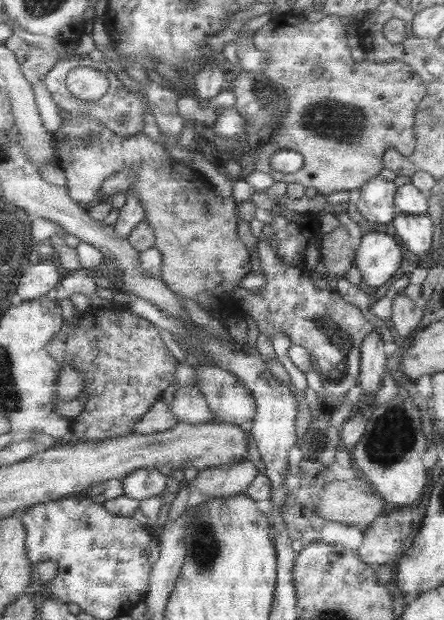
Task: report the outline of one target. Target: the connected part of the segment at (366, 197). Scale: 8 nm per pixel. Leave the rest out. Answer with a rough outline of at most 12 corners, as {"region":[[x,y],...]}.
{"region":[[382,175],[358,193],[357,206],[372,223],[397,217],[398,184]]}

